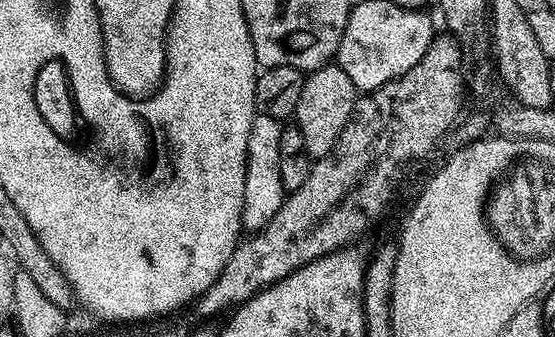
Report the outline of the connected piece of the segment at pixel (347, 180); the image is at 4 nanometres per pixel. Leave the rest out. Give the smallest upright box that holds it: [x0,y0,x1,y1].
[196,35,464,316]

